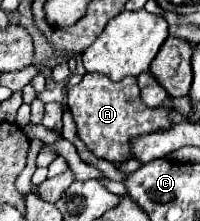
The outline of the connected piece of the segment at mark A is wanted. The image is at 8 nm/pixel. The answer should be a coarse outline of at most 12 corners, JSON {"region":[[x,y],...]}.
{"region":[[84,74],[68,90],[96,158],[130,158],[132,136],[170,128],[172,102],[142,104],[134,76]]}

